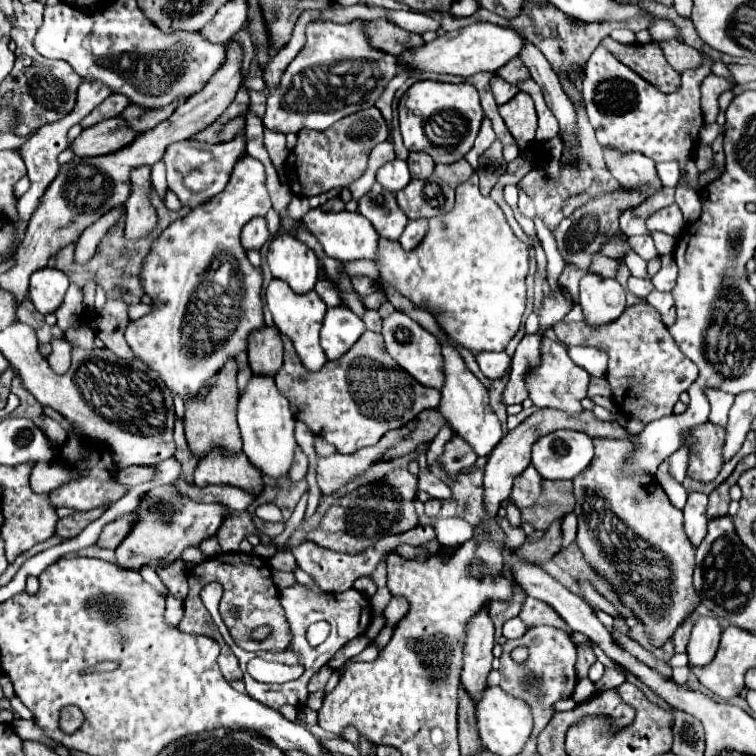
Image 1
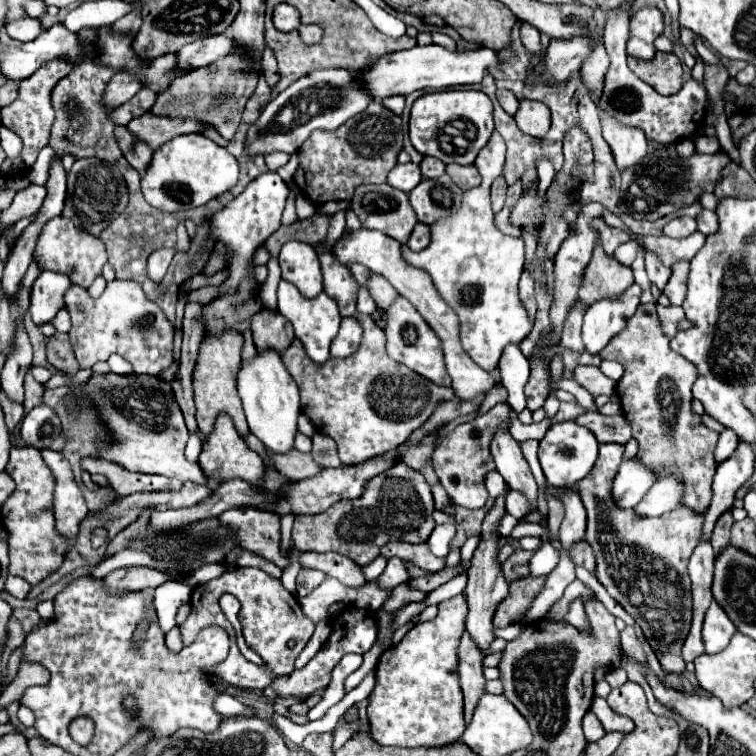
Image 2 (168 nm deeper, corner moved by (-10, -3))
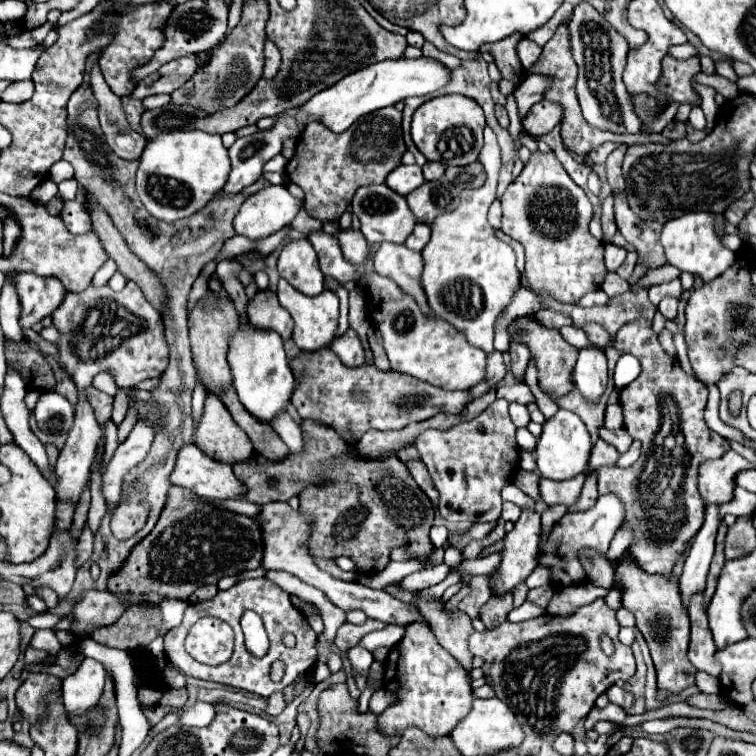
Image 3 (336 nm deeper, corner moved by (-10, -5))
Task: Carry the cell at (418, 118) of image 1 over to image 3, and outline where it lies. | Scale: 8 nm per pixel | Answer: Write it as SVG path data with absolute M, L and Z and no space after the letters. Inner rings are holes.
M440 95L422 103L412 115L412 139L414 145L428 161L438 161L444 165L466 167L478 159L484 145L484 111L482 107L466 95Z

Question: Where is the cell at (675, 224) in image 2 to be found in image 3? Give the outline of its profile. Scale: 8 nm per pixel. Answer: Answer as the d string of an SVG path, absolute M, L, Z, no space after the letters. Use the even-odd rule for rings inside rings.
M686 213L678 219L666 221L660 243L666 249L666 259L670 265L678 267L680 271L700 275L704 283L722 275L722 271L726 271L730 267L730 263L736 259L736 253L732 253L730 249L726 249L720 243L720 239L714 231L714 221L712 221L710 213Z

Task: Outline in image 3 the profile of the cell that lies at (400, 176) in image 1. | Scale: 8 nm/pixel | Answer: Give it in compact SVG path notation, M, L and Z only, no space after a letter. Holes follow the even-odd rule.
M398 165L386 177L386 185L400 195L408 195L422 183L424 183L424 177L422 177L422 169L418 165Z

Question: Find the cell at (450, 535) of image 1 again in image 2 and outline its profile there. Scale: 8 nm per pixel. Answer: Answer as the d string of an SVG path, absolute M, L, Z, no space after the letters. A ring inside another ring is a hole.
M436 525L430 539L426 541L430 547L430 553L436 557L446 557L450 551L450 541L456 535L454 525Z

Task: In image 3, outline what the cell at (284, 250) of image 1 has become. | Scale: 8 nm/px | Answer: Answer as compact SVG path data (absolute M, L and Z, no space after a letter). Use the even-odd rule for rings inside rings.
M308 239L290 241L278 257L278 273L294 289L304 295L320 295L324 291L324 275L318 267L318 257Z

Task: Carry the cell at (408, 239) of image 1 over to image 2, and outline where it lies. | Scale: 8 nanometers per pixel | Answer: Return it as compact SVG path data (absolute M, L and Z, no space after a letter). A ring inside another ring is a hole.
M416 223L412 235L410 235L410 241L406 243L412 251L420 251L424 247L428 247L430 243L430 227L424 225L424 223Z

